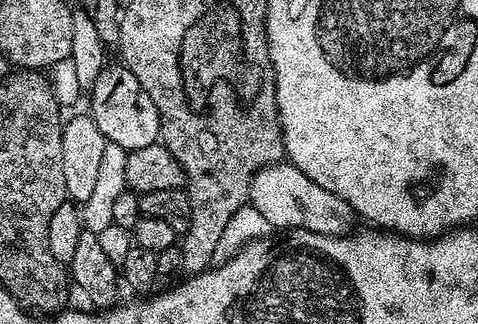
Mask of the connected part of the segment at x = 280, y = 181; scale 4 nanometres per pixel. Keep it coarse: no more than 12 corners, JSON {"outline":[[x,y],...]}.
{"outline":[[288,161],[255,173],[248,203],[272,229],[344,235],[344,200]]}

